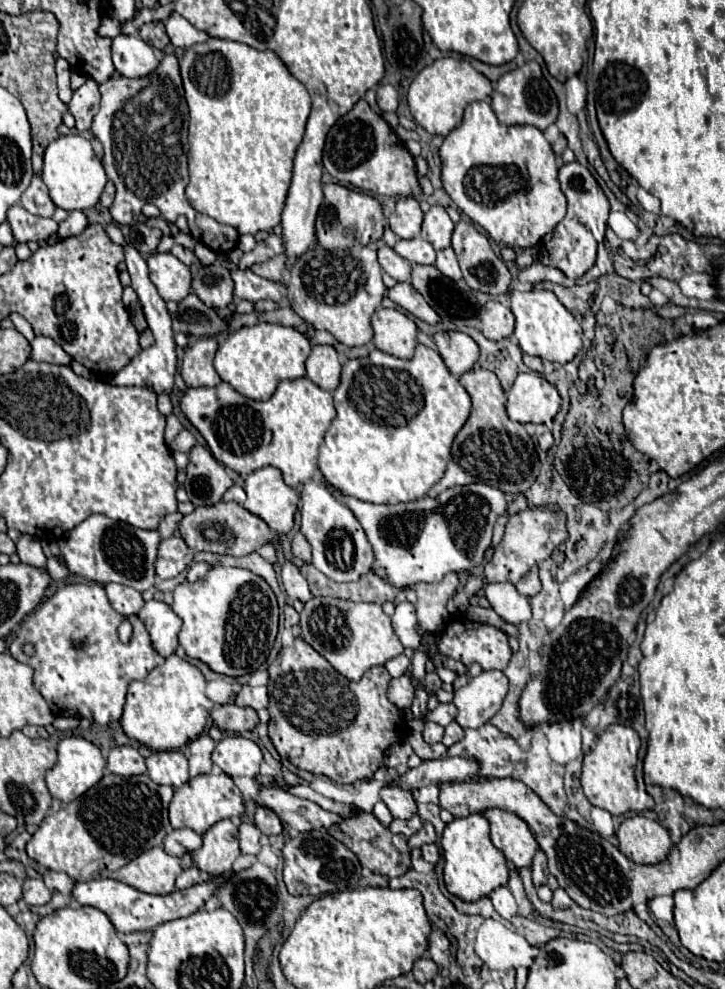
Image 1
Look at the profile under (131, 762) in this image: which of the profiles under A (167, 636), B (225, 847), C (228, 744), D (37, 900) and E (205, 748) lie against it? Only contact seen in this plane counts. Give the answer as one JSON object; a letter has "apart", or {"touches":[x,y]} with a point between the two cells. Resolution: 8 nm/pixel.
{"A":"apart","B":"apart","C":"apart","D":"apart","E":"apart"}

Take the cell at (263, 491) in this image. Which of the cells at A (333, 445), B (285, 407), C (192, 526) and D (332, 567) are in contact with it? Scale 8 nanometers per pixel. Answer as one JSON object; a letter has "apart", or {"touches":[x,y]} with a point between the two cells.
{"A":"apart","B":{"touches":[278,470]},"C":{"touches":[260,518]},"D":{"touches":[299,503]}}

